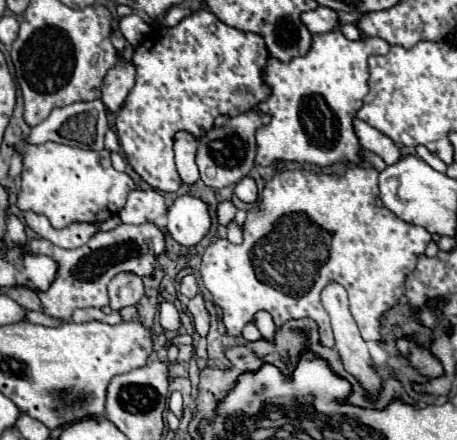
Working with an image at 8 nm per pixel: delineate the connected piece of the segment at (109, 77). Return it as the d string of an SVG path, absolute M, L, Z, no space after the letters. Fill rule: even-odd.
M120 58L116 66L106 72L104 84L102 84L102 102L106 104L108 110L116 112L122 106L122 102L126 100L128 92L136 82L134 78L136 78L136 68L132 62L124 58Z

